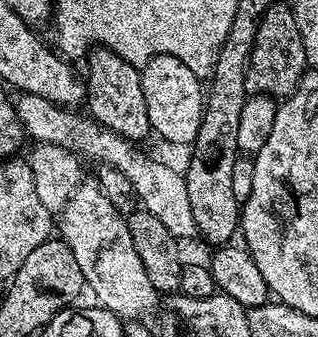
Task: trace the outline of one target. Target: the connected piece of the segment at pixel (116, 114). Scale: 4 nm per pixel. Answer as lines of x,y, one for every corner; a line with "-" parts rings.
94,48
88,54
89,77
87,76
88,98
87,113
100,125
113,129
126,139
150,136
147,119
147,99
141,90
141,71
136,65
129,64
109,49

